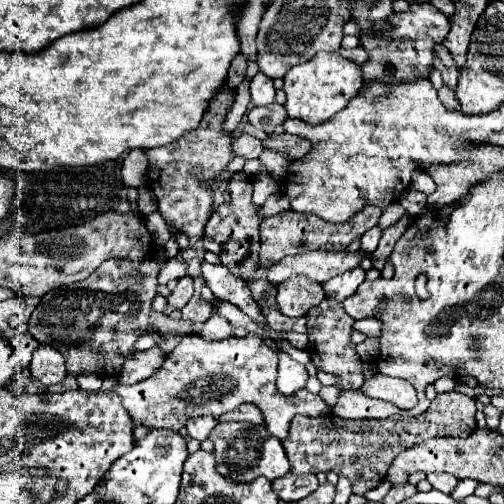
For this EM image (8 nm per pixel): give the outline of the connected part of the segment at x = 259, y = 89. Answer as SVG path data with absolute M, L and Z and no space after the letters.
M258 72L250 82L250 96L254 106L268 106L274 102L274 86L268 76Z

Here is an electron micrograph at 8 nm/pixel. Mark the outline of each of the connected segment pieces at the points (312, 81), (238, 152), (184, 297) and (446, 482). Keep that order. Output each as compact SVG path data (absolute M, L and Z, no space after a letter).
M318 52L312 60L304 64L296 64L296 68L288 70L288 76L284 76L284 92L286 92L286 112L288 118L298 118L306 124L322 124L336 112L344 110L348 102L360 92L362 80L360 80L360 66L338 56L338 54L326 54Z
M242 134L238 138L234 136L232 138L232 152L234 152L234 156L242 156L246 160L252 160L262 154L262 142L254 136L248 136L248 134Z
M190 276L178 280L178 286L176 286L176 288L172 290L172 294L166 298L166 300L168 300L168 306L166 306L166 310L164 310L166 316L170 316L174 310L180 310L180 308L184 308L184 306L188 304L188 300L190 300L190 296L192 296L192 292L194 292L194 286L192 286L192 284L194 284L194 282L192 282Z
M426 474L426 480L432 480L434 488L438 488L442 492L450 492L456 484L456 478L450 474Z

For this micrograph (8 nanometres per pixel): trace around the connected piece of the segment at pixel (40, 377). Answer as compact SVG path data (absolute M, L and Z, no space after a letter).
M40 344L34 350L32 362L30 362L30 372L32 372L32 378L42 382L44 386L58 384L66 374L64 356L58 350L54 350L52 346Z

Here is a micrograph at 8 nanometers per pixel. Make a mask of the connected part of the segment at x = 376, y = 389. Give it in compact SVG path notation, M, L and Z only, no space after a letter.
M378 374L378 376L372 376L370 380L366 380L360 390L372 398L396 402L398 408L406 408L406 410L418 402L414 386L400 378L390 378L390 376Z

